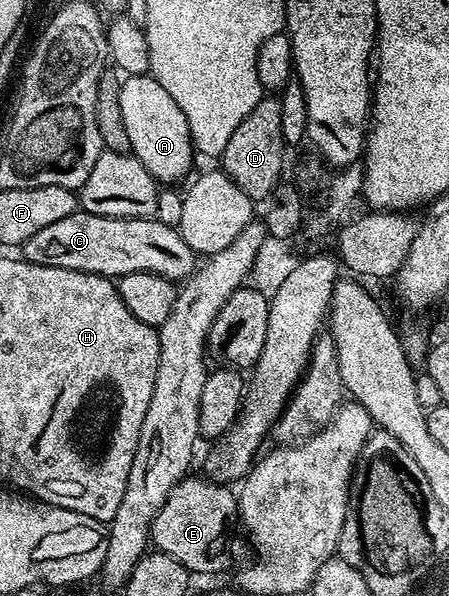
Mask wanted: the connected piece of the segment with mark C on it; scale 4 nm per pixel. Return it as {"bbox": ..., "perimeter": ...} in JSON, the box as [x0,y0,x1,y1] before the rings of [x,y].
{"bbox":[20,210,196,281],"perimeter":[[[84,210],[73,211],[68,217],[55,221],[45,229],[28,237],[28,241],[20,244],[21,258],[28,263],[55,267],[56,269],[72,269],[73,271],[88,271],[93,275],[105,275],[107,277],[121,277],[137,271],[148,271],[163,275],[165,279],[185,281],[196,270],[196,253],[184,241],[184,237],[178,232],[177,227],[169,227],[162,224],[157,217],[144,219],[117,219],[116,217],[100,217],[96,213],[88,213]]]}

